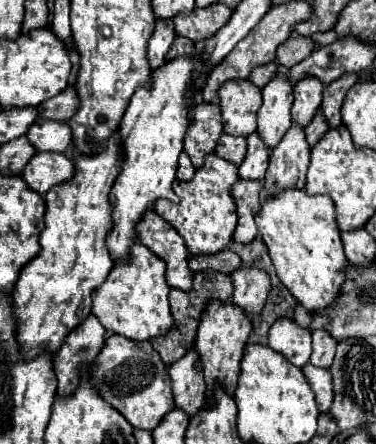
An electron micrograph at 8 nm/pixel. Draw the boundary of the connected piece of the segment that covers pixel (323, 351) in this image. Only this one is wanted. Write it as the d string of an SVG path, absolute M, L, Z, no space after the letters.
M323 329L313 331L313 355L311 363L317 367L329 367L335 357L335 345L337 341Z

